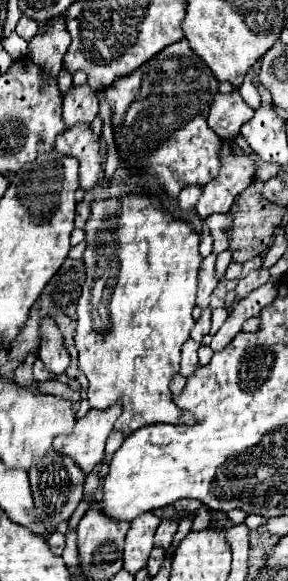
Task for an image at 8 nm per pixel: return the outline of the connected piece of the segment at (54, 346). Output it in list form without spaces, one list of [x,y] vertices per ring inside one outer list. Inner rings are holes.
[[[52,319],[42,321],[42,343],[38,349],[38,357],[42,359],[46,371],[54,375],[66,373],[70,365],[70,355],[62,345],[60,329],[56,327],[56,323],[52,323]]]

